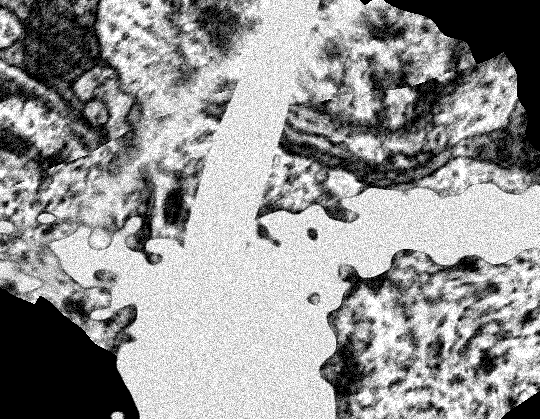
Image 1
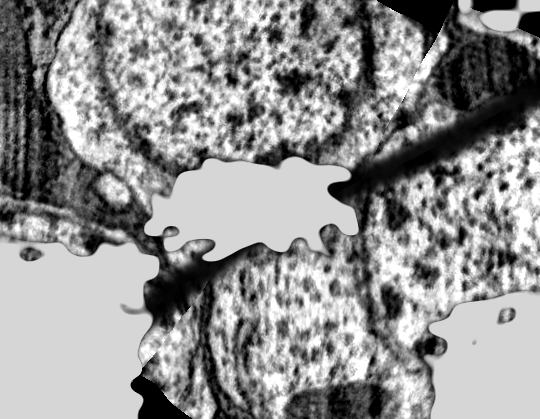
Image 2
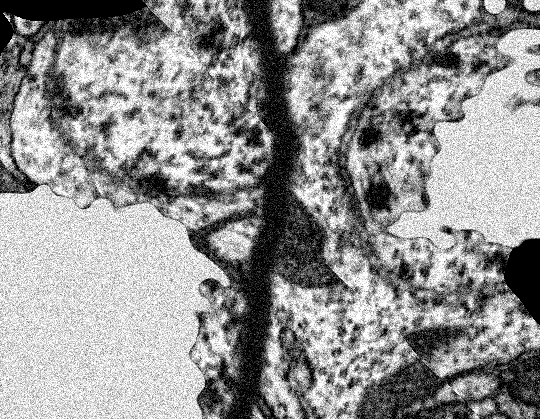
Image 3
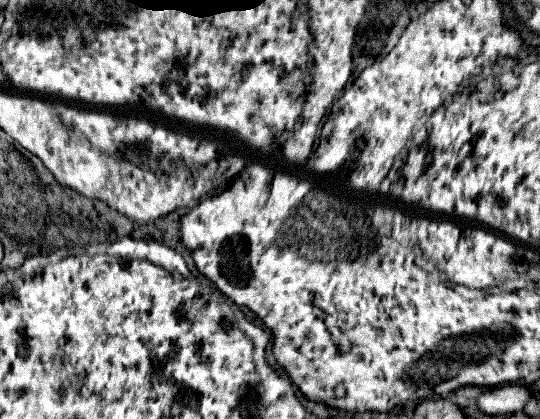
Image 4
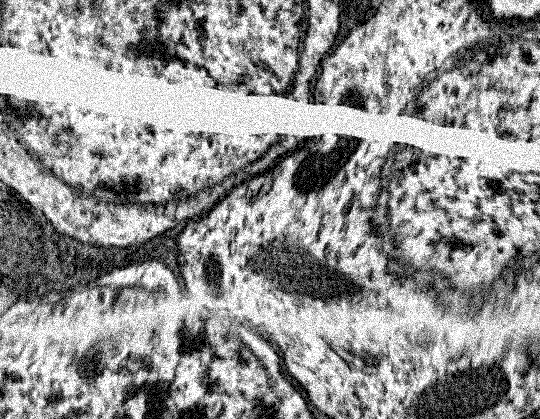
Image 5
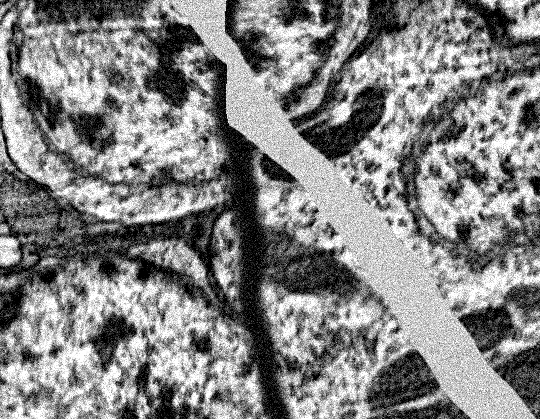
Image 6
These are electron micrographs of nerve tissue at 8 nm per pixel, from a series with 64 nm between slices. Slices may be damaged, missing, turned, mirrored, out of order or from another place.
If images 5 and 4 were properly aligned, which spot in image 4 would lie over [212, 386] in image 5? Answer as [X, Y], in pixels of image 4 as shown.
[204, 361]

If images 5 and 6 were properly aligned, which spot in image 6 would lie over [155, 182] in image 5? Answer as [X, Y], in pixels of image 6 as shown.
[190, 159]

